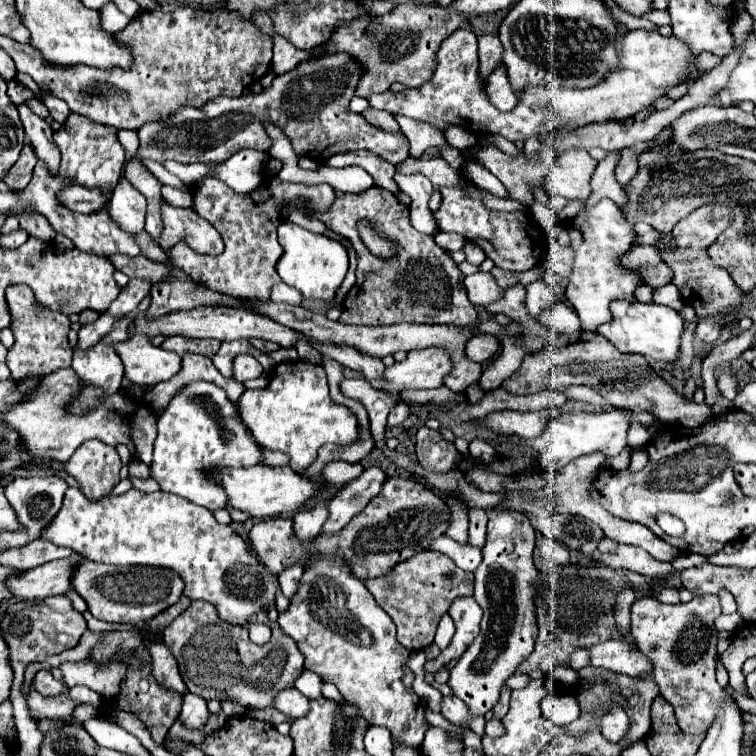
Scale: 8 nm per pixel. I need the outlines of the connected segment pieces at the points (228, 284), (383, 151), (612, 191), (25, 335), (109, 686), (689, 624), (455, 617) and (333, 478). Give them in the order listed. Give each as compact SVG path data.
M272 175L266 185L266 201L258 201L254 195L240 195L232 191L218 179L206 177L196 185L194 191L194 209L198 215L204 215L222 235L224 253L218 257L198 255L186 245L176 245L170 249L174 265L188 273L194 281L206 283L212 291L224 295L254 295L254 299L268 299L270 287L278 283L278 273L274 273L274 263L278 261L278 253L282 253L280 243L276 239L276 229L282 223L280 205L284 199L290 199L298 205L300 197L308 197L312 209L326 209L334 201L334 189L328 183L320 185L304 185L304 183L278 183Z
M332 53L332 55L322 55L318 59L308 59L302 61L300 65L296 65L292 71L278 75L270 87L262 89L260 93L250 93L246 97L218 97L218 113L216 115L208 115L206 109L196 109L196 107L182 107L182 111L178 111L176 115L172 115L168 121L162 123L146 123L142 125L142 129L138 131L140 135L140 155L148 157L152 161L168 161L168 159L176 159L178 163L222 163L226 159L230 159L236 151L240 149L254 149L254 151L262 151L266 153L270 149L270 137L264 131L264 123L272 123L276 127L280 127L284 131L284 135L290 139L292 149L298 157L310 157L314 161L318 161L320 165L324 161L328 161L332 155L338 153L350 153L350 151L358 151L358 149L366 149L372 151L380 157L384 157L388 163L396 165L402 163L402 159L408 159L408 139L400 133L390 133L384 129L378 129L374 125L370 125L360 113L352 113L348 109L350 99L354 97L354 91L362 79L362 71L364 67L358 65L358 61L352 55L346 53Z
M612 151L612 153L608 153L608 157L606 157L604 161L598 163L598 167L594 169L592 179L590 179L592 193L590 193L588 201L586 201L586 205L582 207L582 211L590 209L592 205L596 205L596 203L598 203L600 199L604 199L604 197L608 197L608 199L612 199L614 203L618 203L618 207L624 207L624 203L626 203L626 193L622 191L620 183L618 183L616 177L614 177L614 167L616 167L616 163L618 163L618 157L620 157L620 153Z
M10 285L6 289L6 301L12 311L12 331L16 337L16 343L8 351L6 365L12 371L12 377L16 381L26 377L44 377L50 375L62 367L70 367L72 363L72 349L68 345L68 331L70 321L62 313L54 313L50 309L38 307L34 291L28 285Z
M84 659L80 663L64 663L60 665L60 671L64 675L64 681L70 687L86 685L92 691L100 693L102 697L110 697L114 695L114 691L118 691L118 683L126 675L128 665L122 665L122 663L98 665Z
M696 595L690 603L680 605L666 605L660 603L654 597L638 599L632 605L632 623L630 623L630 635L634 643L652 659L654 663L654 681L660 687L660 695L672 703L678 719L678 727L682 733L690 735L702 735L710 729L710 725L716 719L718 709L726 701L726 691L718 685L714 667L716 667L716 643L718 633L714 629L714 619L720 615L720 599L718 595Z
M474 597L456 599L448 613L450 613L450 617L454 621L454 627L456 627L454 639L436 659L428 659L424 663L424 673L432 673L434 675L434 673L438 673L442 669L442 665L450 663L452 659L458 659L466 651L466 647L474 641L478 631L480 631L482 609L474 601Z
M330 461L324 471L322 477L330 483L330 485L344 485L350 483L354 477L358 477L364 471L364 467L360 463L346 463L346 461Z

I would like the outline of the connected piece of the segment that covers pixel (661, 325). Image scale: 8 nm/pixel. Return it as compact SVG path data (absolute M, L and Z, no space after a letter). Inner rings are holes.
M616 299L610 303L612 321L600 325L596 331L604 335L614 347L618 347L624 353L640 353L648 359L660 359L660 361L674 361L676 353L680 351L680 335L684 329L684 319L670 307L658 305L654 301L642 303L642 301L622 301Z

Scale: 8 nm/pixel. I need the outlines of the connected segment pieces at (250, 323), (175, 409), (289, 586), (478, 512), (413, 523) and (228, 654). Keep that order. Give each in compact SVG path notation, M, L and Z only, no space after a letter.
M196 307L196 309L190 309L190 311L174 311L166 317L154 319L154 321L148 321L146 315L142 313L134 321L130 333L132 335L146 335L146 337L156 337L156 335L166 335L166 337L186 335L186 337L198 337L198 339L212 337L212 339L218 339L218 341L258 337L258 339L264 339L264 341L274 341L274 343L278 343L280 347L286 347L286 349L296 347L296 343L302 339L300 331L294 331L294 329L290 329L290 327L270 319L270 317L254 315L250 311L232 309L232 307Z
M200 381L182 389L160 415L150 477L158 481L162 491L216 511L228 505L228 495L222 487L210 483L210 477L222 467L248 467L260 463L260 457L260 447L248 437L224 389Z
M300 561L300 563L294 563L292 567L284 569L284 571L278 575L282 593L284 593L286 597L290 597L290 595L298 589L298 579L300 579L300 575L302 575L302 571L304 571L302 567L304 567L304 565L302 565L302 561Z
M470 509L468 515L470 515L470 527L468 527L470 535L468 535L468 543L474 545L474 547L484 547L486 523L488 523L486 511L482 511L482 509Z
M390 477L386 479L382 491L372 497L370 503L360 513L356 513L338 535L316 537L312 541L312 555L318 551L344 557L354 575L358 579L366 579L366 575L382 575L382 571L390 571L394 563L410 559L410 555L426 549L432 539L444 535L448 521L450 513L442 499L426 485L412 479Z
M192 601L190 607L172 621L162 633L162 641L178 661L180 675L190 693L202 695L204 699L232 699L248 709L270 707L274 695L282 687L292 687L294 679L304 669L304 655L288 637L278 621L272 621L268 613L252 615L250 623L266 623L272 629L272 637L264 645L254 645L248 639L248 629L242 625L230 625L220 619L216 607L208 601Z

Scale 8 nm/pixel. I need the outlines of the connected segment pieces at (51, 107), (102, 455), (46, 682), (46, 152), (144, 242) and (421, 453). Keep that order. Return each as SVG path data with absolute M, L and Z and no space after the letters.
M42 95L42 97L44 97L44 105L48 107L48 111L54 117L54 121L64 123L68 119L68 115L70 115L70 109L66 107L66 103L62 99L54 97L54 95Z
M90 441L82 443L78 451L64 463L64 471L76 479L78 489L88 501L100 501L112 493L120 483L120 457L114 447Z
M38 671L34 677L34 689L46 697L52 697L62 691L62 683L54 679L50 671Z
M24 103L18 105L20 111L20 119L26 131L26 141L32 145L38 161L44 161L46 169L50 175L58 175L58 167L60 167L60 151L53 140L53 131L51 126Z
M144 230L135 235L136 243L139 245L141 254L150 261L162 261L166 263L166 251L160 249L160 245L148 235Z
M422 427L416 433L416 455L424 471L446 473L454 469L454 459L458 455L454 443L446 441L438 431Z

